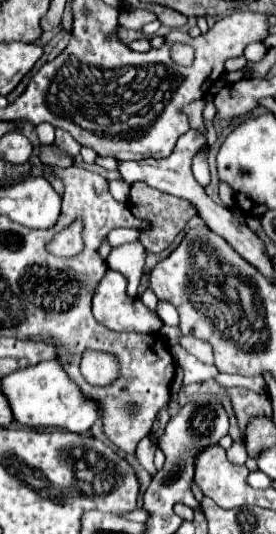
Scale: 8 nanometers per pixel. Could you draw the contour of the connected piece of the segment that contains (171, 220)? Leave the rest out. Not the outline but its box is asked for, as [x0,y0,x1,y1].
[129,185,197,253]

